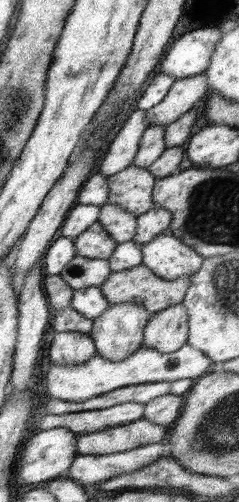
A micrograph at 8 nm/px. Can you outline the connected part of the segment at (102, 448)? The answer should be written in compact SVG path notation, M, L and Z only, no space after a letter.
M138 420L126 426L116 426L98 434L78 436L78 454L116 454L136 446L162 442L166 428L154 426L152 422Z

